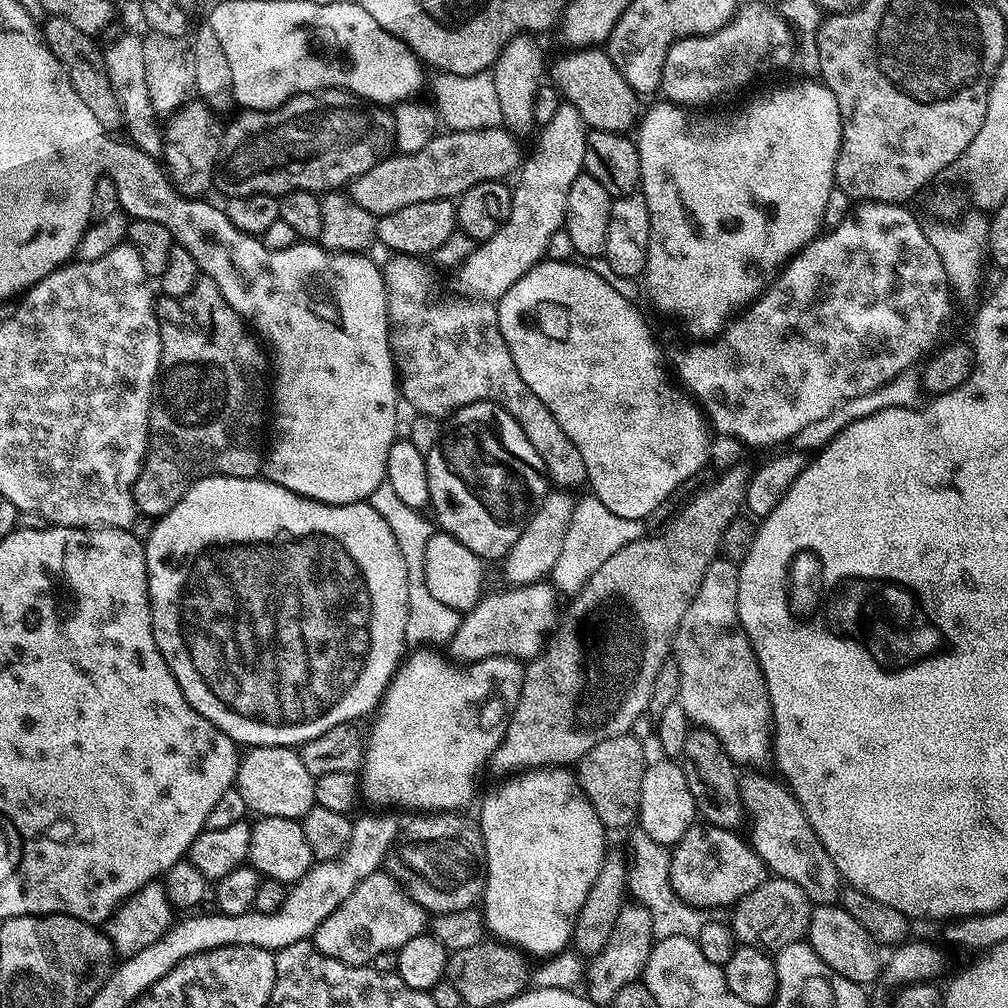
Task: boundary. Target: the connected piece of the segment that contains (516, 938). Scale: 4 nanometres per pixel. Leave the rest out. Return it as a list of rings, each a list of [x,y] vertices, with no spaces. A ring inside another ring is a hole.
[[[564,766],[537,769],[504,785],[480,808],[478,825],[484,837],[487,880],[482,911],[487,931],[497,941],[532,956],[551,958],[569,947],[574,922],[606,859],[603,822],[580,788],[575,771]]]

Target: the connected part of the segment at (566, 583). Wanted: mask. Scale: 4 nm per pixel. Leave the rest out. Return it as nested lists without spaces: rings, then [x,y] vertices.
[[[586,494],[573,505],[571,524],[563,539],[562,554],[558,554],[558,560],[550,573],[553,587],[559,593],[562,591],[568,596],[575,595],[607,558],[630,541],[643,539],[645,532],[645,525],[641,521],[616,517],[595,495]]]

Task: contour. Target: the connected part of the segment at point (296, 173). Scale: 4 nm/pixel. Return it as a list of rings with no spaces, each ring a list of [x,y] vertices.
[[[321,90],[291,97],[285,104],[263,110],[244,110],[241,116],[233,115],[228,129],[225,132],[223,129],[220,136],[216,164],[212,167],[212,188],[220,191],[224,198],[259,192],[279,198],[294,190],[323,194],[343,189],[379,163],[386,152],[384,147],[390,144],[386,124],[376,120],[375,114],[367,110],[372,111],[351,92]]]

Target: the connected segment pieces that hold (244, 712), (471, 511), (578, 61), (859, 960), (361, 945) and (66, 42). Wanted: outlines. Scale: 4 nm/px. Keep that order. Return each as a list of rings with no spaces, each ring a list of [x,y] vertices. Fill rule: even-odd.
[[[211,476],[205,480],[199,480],[166,515],[159,517],[153,524],[156,525],[153,526],[148,540],[146,536],[144,553],[146,554],[146,570],[148,571],[148,601],[152,607],[154,642],[158,646],[166,666],[170,666],[170,670],[174,674],[174,678],[178,682],[186,702],[190,702],[190,706],[194,710],[198,710],[198,714],[202,714],[202,718],[206,718],[214,726],[218,726],[218,730],[225,732],[230,739],[236,741],[237,745],[274,746],[279,744],[281,746],[299,746],[305,744],[307,740],[313,740],[322,734],[326,734],[326,730],[330,730],[334,726],[359,721],[361,719],[359,716],[366,715],[368,711],[371,713],[379,705],[380,701],[384,699],[384,692],[387,691],[389,684],[391,684],[393,676],[396,675],[396,669],[400,667],[402,657],[405,655],[403,652],[406,650],[404,640],[406,638],[408,584],[406,563],[405,559],[402,558],[401,550],[398,548],[398,542],[395,540],[390,526],[386,526],[386,521],[382,519],[382,514],[378,514],[378,510],[374,510],[371,504],[367,502],[358,504],[319,504],[316,500],[307,500],[290,490],[286,490],[280,484],[272,483],[271,480],[263,478],[243,480],[233,476]]]
[[[479,400],[473,404],[467,404],[465,408],[459,408],[457,412],[452,413],[447,424],[448,429],[445,427],[441,431],[440,440],[426,456],[428,463],[428,485],[430,486],[430,508],[431,511],[436,511],[436,518],[434,517],[435,523],[437,525],[440,523],[439,527],[443,531],[452,535],[454,539],[457,539],[467,549],[472,550],[482,561],[503,561],[509,550],[514,546],[514,542],[518,542],[518,538],[522,538],[524,527],[528,524],[528,520],[548,497],[550,481],[546,466],[542,462],[542,454],[538,454],[538,450],[534,450],[534,446],[530,446],[530,438],[526,438],[526,434],[522,434],[522,426],[518,426],[518,422],[514,422],[514,418],[510,418],[510,414],[506,414],[506,410],[502,410],[502,406],[498,406],[489,400]]]
[[[589,46],[587,48],[578,48],[568,50],[565,56],[560,56],[556,61],[551,61],[550,76],[552,72],[551,83],[557,92],[567,103],[574,105],[578,110],[578,114],[583,118],[584,123],[589,129],[598,132],[618,132],[621,134],[629,131],[628,127],[635,125],[638,120],[638,112],[636,116],[636,100],[638,93],[628,85],[626,78],[622,78],[622,74],[618,74],[618,70],[614,66],[614,62],[610,62],[607,51],[600,46]]]
[[[822,904],[813,907],[806,942],[818,954],[818,958],[822,958],[822,962],[826,962],[826,966],[830,966],[830,970],[842,974],[842,978],[850,978],[850,982],[869,986],[868,984],[874,983],[876,979],[878,981],[881,979],[881,945],[876,943],[869,932],[862,930],[862,926],[858,926],[858,922],[854,922],[854,918],[850,918],[850,914],[843,906]]]
[[[379,870],[370,874],[329,917],[317,926],[314,935],[317,951],[343,964],[368,966],[371,965],[376,954],[381,954],[382,951],[397,951],[402,946],[406,946],[410,938],[425,935],[426,925],[430,920],[429,913],[422,905],[416,904],[403,887],[399,888],[396,885],[394,877],[387,876],[385,872]]]
[[[48,16],[43,21],[42,31],[44,47],[50,50],[50,54],[54,54],[54,58],[58,58],[65,74],[68,75],[70,86],[74,86],[78,98],[82,98],[82,102],[86,102],[86,106],[90,106],[92,119],[98,121],[101,129],[119,129],[122,124],[120,107],[114,90],[110,86],[110,78],[104,69],[101,45],[99,43],[96,45],[97,41],[93,37],[87,36],[82,30],[78,30],[78,26],[66,22],[66,18]]]

